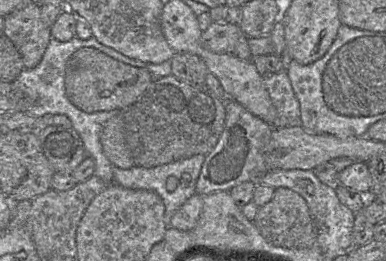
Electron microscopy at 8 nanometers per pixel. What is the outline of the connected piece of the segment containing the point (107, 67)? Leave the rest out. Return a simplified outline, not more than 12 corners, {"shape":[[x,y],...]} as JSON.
{"shape":[[95,48],[67,61],[66,95],[86,113],[124,110],[154,80]]}

